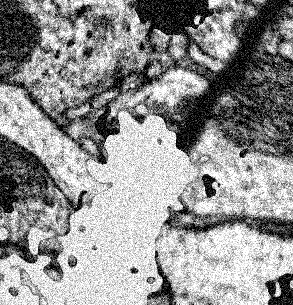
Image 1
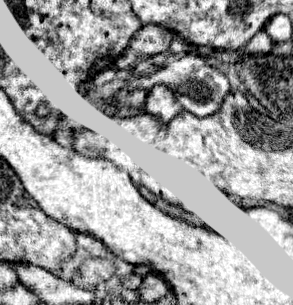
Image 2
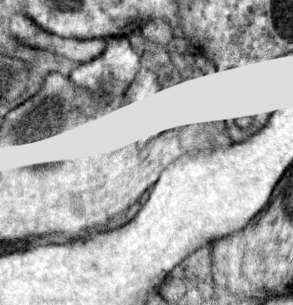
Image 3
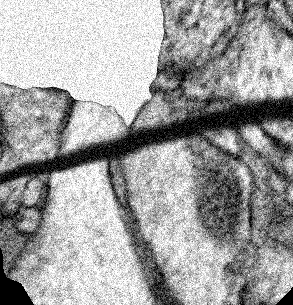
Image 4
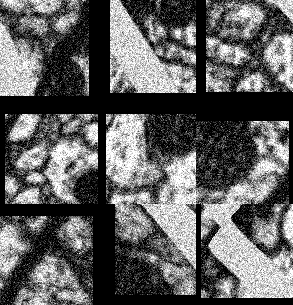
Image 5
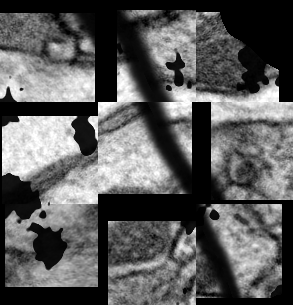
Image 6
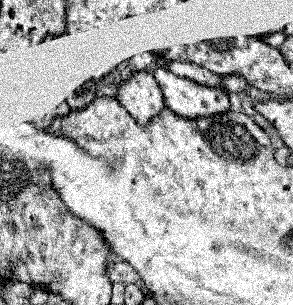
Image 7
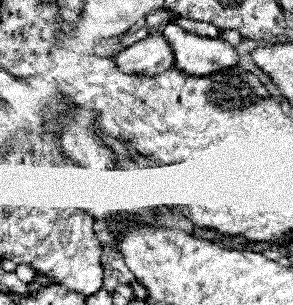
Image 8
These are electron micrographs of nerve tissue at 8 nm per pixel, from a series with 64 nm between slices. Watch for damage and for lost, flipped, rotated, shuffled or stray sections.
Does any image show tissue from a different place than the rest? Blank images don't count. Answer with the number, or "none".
5

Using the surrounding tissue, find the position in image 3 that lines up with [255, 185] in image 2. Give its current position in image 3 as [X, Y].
[55, 222]

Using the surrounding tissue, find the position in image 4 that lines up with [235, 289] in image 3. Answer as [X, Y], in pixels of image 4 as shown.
[21, 158]

